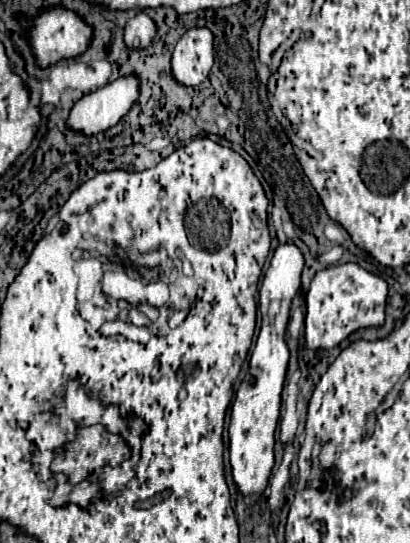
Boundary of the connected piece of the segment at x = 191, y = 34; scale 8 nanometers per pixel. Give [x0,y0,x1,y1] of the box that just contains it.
[172,27,214,85]

